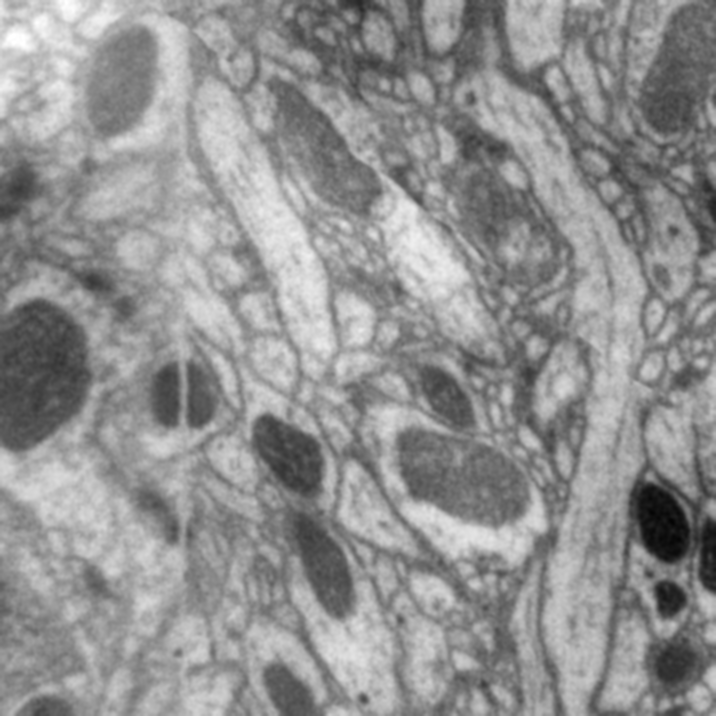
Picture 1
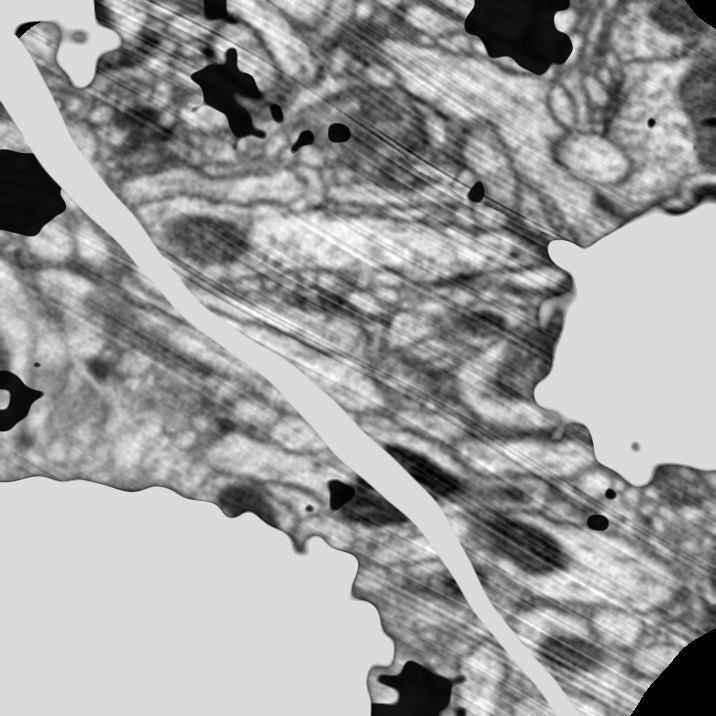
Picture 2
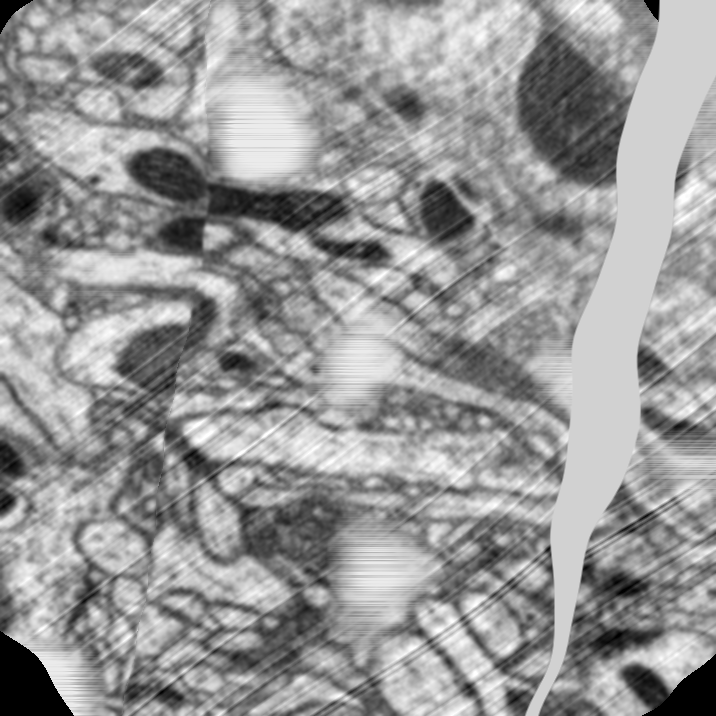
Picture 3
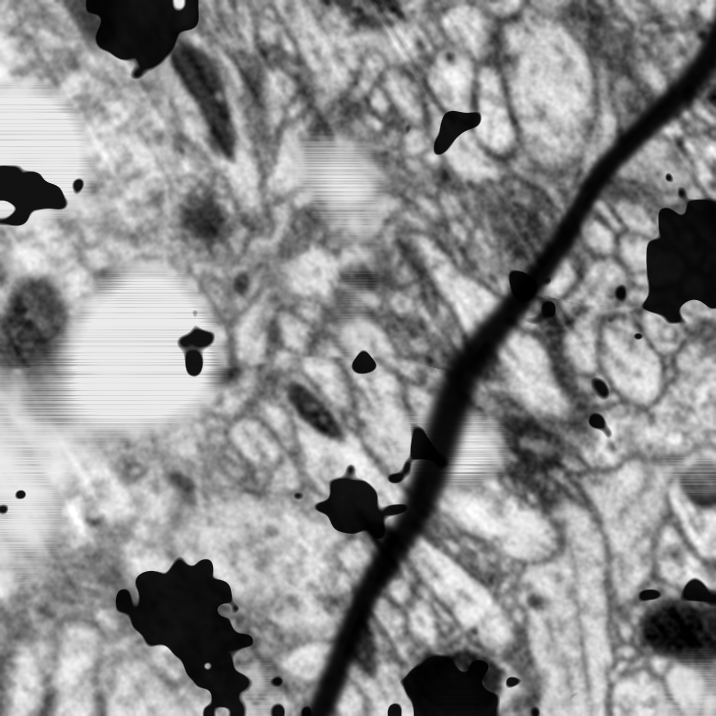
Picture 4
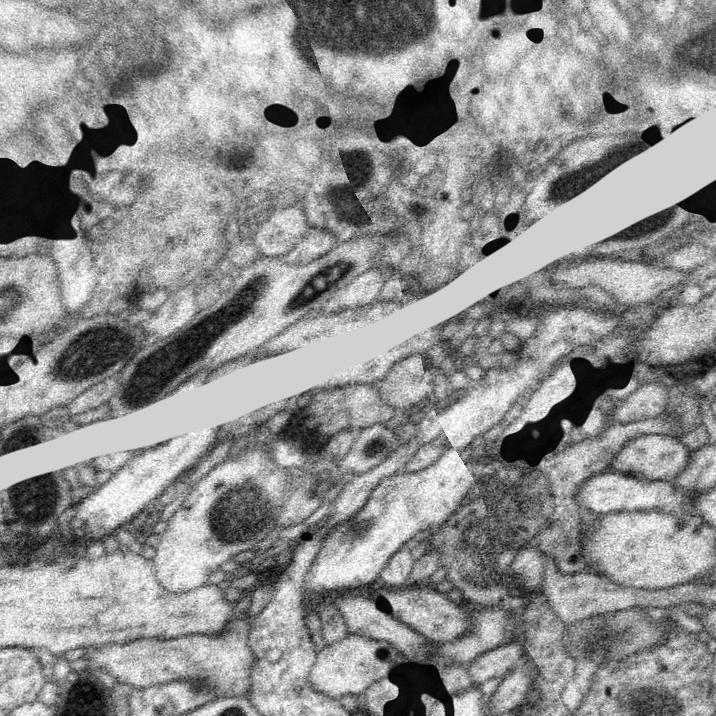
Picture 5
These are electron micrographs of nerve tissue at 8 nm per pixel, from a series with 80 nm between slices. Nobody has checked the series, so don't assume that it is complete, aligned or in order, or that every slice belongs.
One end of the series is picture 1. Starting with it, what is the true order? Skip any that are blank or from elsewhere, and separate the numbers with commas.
1, 2, 3, 5, 4

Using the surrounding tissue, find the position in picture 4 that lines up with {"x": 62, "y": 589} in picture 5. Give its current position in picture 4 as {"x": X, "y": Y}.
{"x": 553, "y": 654}

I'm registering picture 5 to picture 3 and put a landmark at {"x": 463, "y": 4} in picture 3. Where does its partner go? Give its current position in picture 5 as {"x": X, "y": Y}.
{"x": 193, "y": 42}

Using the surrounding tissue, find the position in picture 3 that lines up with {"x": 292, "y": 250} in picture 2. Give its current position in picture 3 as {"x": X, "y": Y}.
{"x": 427, "y": 448}

